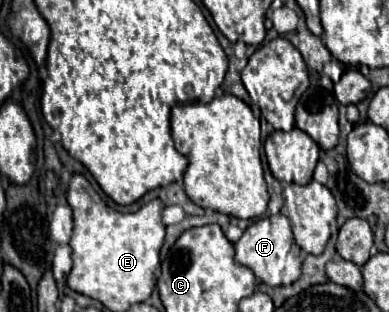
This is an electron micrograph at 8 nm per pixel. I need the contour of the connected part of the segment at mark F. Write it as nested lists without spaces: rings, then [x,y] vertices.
[[[284,214],[266,216],[266,218],[256,220],[244,230],[242,238],[234,246],[236,246],[234,260],[250,268],[254,276],[268,286],[290,286],[292,282],[296,282],[296,278],[300,278],[302,256],[300,256],[300,248],[296,246],[292,238],[290,220]]]

